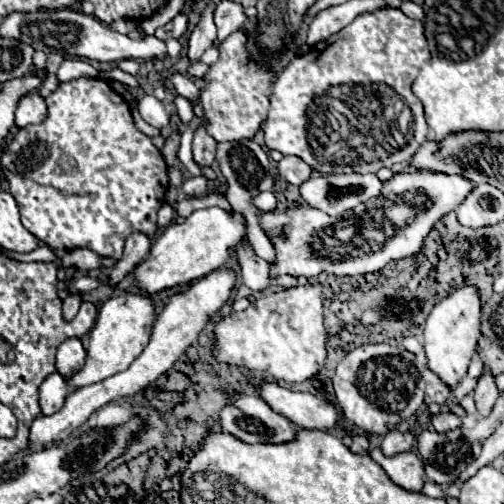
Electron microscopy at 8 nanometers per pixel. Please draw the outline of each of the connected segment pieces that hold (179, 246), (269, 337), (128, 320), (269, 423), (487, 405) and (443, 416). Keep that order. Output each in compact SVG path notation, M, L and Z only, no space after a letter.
M220 207L194 211L190 217L184 219L184 223L168 225L160 233L146 259L136 265L134 283L136 287L140 287L142 293L154 295L160 293L162 289L170 289L176 285L202 279L210 271L216 271L226 263L232 247L238 241L242 241L244 235L246 235L246 225L240 213L230 215Z
M302 285L256 299L248 309L226 315L216 327L214 355L228 365L272 375L284 383L312 379L326 359L326 329L322 323L320 285Z
M122 293L118 297L108 299L96 319L96 325L90 331L90 343L84 367L78 369L74 375L66 379L66 383L74 389L86 387L92 383L100 383L106 377L112 377L124 369L130 367L130 363L142 353L142 349L148 345L150 333L154 323L154 305L152 301L142 293Z
M240 391L230 393L228 405L224 405L218 413L218 423L224 431L246 443L284 443L296 435L296 427L280 413L274 413L266 401L262 401L258 395L246 395Z
M484 369L480 381L478 381L476 389L474 389L474 401L476 401L478 413L484 415L484 417L490 415L490 411L492 411L498 395L500 395L500 393L498 393L494 381L492 381L492 373L490 373L488 369Z
M450 411L446 413L438 413L432 417L432 425L436 431L444 433L444 431L452 431L452 429L458 429L462 425L462 419Z

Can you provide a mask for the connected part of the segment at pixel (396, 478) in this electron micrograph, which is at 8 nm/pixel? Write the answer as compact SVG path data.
M376 447L368 453L384 471L386 475L402 489L412 491L412 493L420 493L424 487L424 463L422 459L418 459L416 453L406 451L394 457L386 457L382 455L382 451Z

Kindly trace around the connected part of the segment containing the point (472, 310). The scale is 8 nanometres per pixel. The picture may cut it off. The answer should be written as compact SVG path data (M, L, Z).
M464 285L442 299L426 319L424 325L424 351L428 357L428 367L442 379L444 385L454 387L466 375L470 359L474 355L476 343L482 335L482 303L478 287Z

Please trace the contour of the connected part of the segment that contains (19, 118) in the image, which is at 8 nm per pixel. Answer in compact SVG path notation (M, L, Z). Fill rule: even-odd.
M28 93L20 99L16 109L16 125L26 127L30 123L42 123L46 119L46 101L42 95Z

